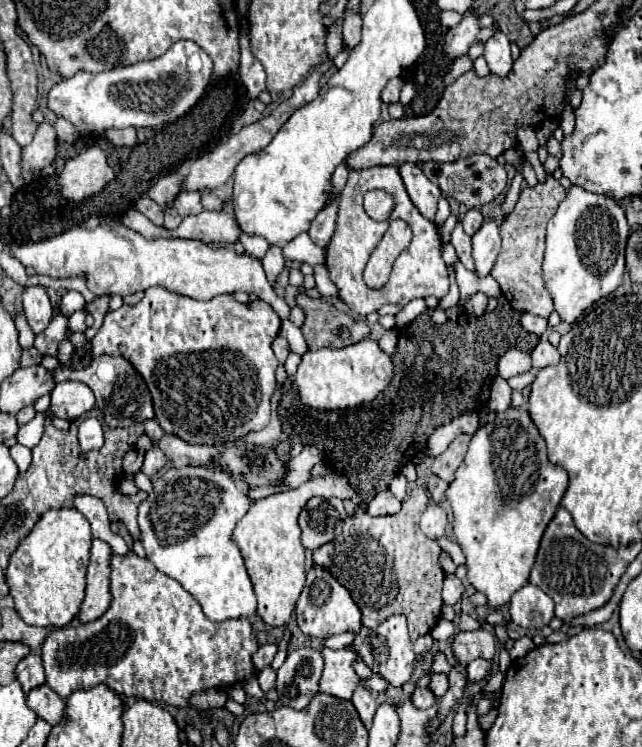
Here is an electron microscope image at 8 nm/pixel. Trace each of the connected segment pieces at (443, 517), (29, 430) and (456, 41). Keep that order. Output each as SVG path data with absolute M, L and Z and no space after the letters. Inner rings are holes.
M429 503L427 511L421 517L421 531L427 537L437 539L437 537L441 537L445 533L445 527L447 527L447 513L441 509L441 505Z
M37 413L29 423L21 425L19 427L19 433L17 433L17 443L19 445L25 445L25 447L35 447L43 435L43 421L45 421L45 415L47 413Z
M469 9L467 13L463 13L461 23L455 29L449 29L449 33L445 35L445 45L443 51L449 59L457 59L459 55L467 53L469 45L477 39L481 27L479 27L479 15Z

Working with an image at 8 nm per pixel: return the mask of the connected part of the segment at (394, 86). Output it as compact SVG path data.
M399 77L391 79L391 81L385 85L383 93L381 93L381 99L383 99L383 103L385 103L385 105L399 103L399 93L401 93L401 87L403 87L403 83L401 83L401 79L399 79Z

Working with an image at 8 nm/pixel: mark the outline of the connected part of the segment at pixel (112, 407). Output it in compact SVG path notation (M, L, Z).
M45 355L41 365L51 373L53 381L61 383L63 379L77 379L83 381L85 385L91 387L91 391L95 393L97 399L97 407L103 411L103 419L109 427L129 427L137 421L145 421L145 419L153 419L153 403L151 403L151 395L147 391L147 385L143 381L143 377L135 371L135 367L125 359L125 357L115 357L115 355L99 355L91 361L91 365L87 369L67 369L59 365L57 357Z

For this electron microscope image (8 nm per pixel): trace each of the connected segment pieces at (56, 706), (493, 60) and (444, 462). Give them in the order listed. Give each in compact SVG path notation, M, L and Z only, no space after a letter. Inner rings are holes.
M41 685L27 693L27 705L45 719L49 725L57 725L65 715L65 699L61 699L49 685Z
M503 33L493 35L485 43L483 57L487 59L491 73L495 73L499 77L507 77L513 71L513 57L511 57L511 49L509 49L509 39Z
M459 435L459 437L447 447L447 451L441 453L441 455L435 459L435 463L433 463L433 473L439 475L441 479L445 479L447 483L451 483L451 481L455 479L455 471L459 469L459 465L461 465L463 459L465 459L469 441L471 441L471 435Z

